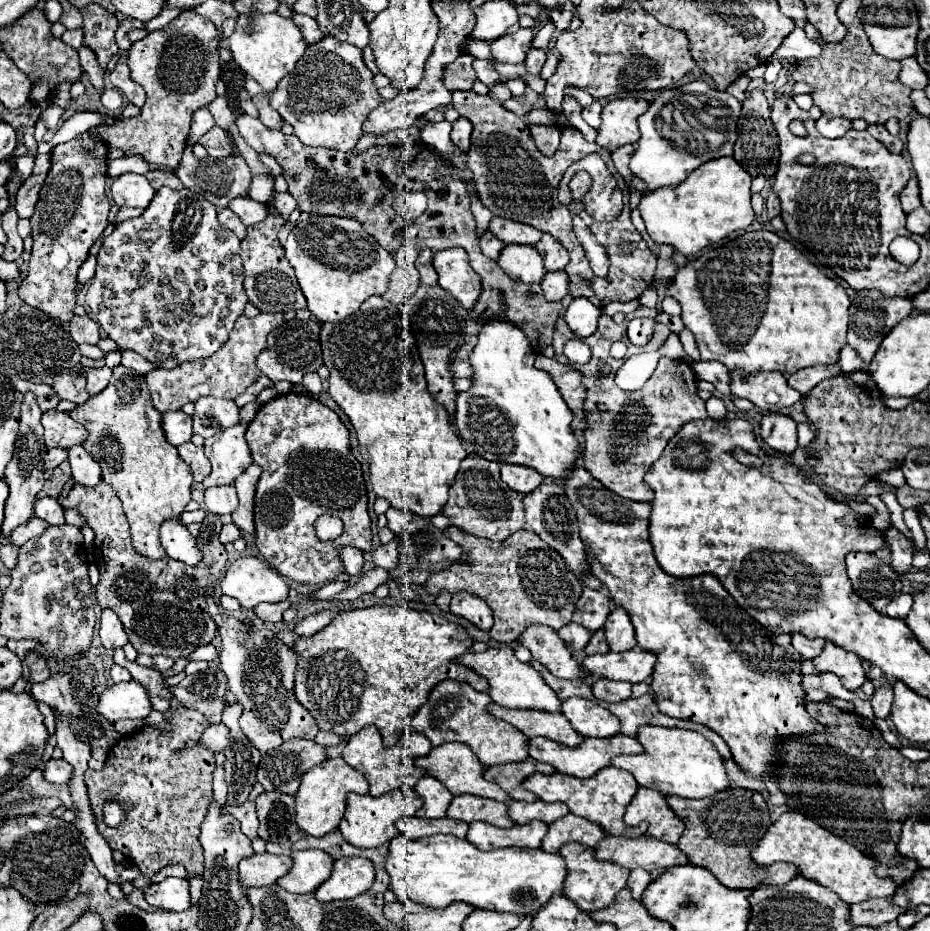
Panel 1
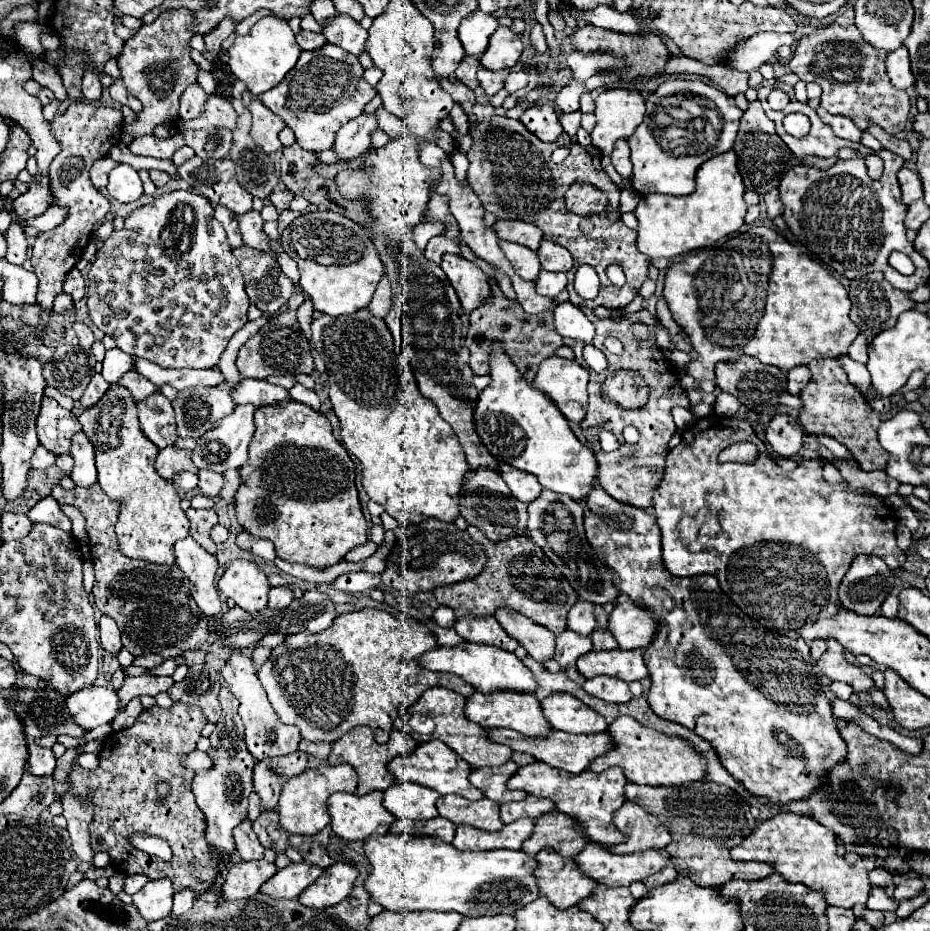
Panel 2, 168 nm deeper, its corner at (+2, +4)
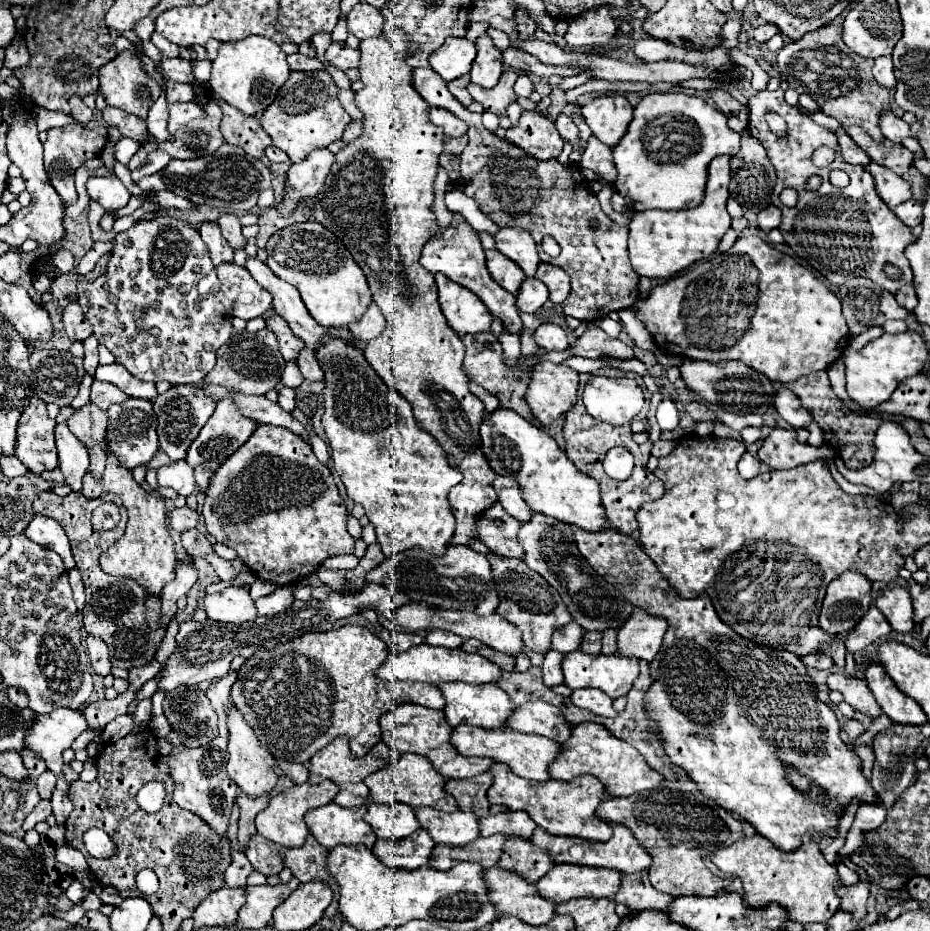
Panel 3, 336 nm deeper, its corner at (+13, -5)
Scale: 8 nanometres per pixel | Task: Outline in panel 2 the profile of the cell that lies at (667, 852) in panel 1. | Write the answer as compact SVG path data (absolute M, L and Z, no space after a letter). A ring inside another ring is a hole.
M587 842L585 850L575 858L579 868L607 886L629 886L659 872L671 860L665 850L645 850L633 854L615 854L599 842Z

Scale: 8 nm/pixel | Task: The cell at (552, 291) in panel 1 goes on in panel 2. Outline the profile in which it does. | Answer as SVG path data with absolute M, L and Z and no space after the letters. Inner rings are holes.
M541 270L539 278L535 282L535 288L541 296L549 296L549 298L557 298L561 294L561 290L567 284L567 276L563 272L547 272Z

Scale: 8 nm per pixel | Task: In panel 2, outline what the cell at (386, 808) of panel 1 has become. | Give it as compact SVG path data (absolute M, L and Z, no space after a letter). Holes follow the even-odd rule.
M337 792L329 796L331 828L343 840L367 840L371 834L387 834L395 816L383 806L383 792L365 796Z

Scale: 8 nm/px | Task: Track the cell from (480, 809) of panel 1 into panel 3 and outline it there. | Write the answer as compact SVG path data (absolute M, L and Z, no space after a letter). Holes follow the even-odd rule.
M414 809L414 815L420 827L430 833L434 843L458 847L480 837L478 817L474 817L474 813L438 813L438 809Z

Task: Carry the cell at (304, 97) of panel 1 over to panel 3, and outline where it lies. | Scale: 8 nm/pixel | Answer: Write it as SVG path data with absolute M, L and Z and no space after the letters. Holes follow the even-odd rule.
M320 69L320 73L290 73L286 85L282 85L282 93L278 93L278 101L260 117L260 125L272 143L286 151L292 163L306 159L310 151L322 149L342 137L350 115L338 103L336 91L334 81L324 69Z

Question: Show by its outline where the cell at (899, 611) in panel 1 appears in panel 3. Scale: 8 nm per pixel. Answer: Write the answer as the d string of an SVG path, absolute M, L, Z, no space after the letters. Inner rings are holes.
M870 605L870 609L864 613L864 617L858 621L858 625L848 633L846 637L846 649L852 653L864 651L868 645L876 643L880 637L886 637L890 633L890 625L886 617L880 613L876 605Z

